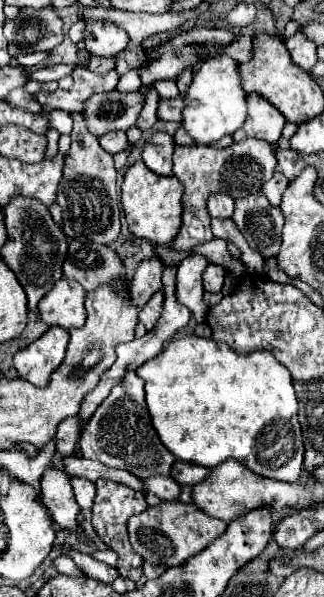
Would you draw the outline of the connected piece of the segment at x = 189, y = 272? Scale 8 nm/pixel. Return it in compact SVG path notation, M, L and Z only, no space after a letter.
M194 253L194 255L186 257L184 261L180 261L178 273L176 273L178 303L186 305L198 323L204 323L206 311L208 311L208 307L202 301L202 293L204 293L202 271L206 269L206 265L208 265L206 257Z

